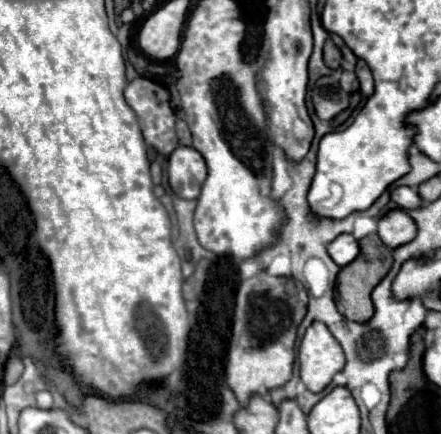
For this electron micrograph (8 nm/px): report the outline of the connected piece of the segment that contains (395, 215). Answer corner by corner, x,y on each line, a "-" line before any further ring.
395,208
379,220
377,234
381,236
385,246
397,248
397,246
411,242
417,236
417,224
413,222
413,218
405,210

